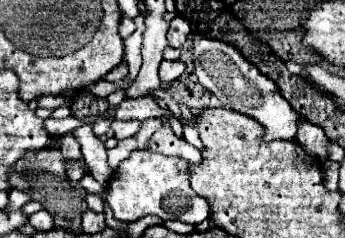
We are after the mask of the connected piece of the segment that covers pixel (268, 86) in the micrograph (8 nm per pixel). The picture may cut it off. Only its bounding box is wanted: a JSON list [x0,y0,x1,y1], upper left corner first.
[194,39,300,141]

